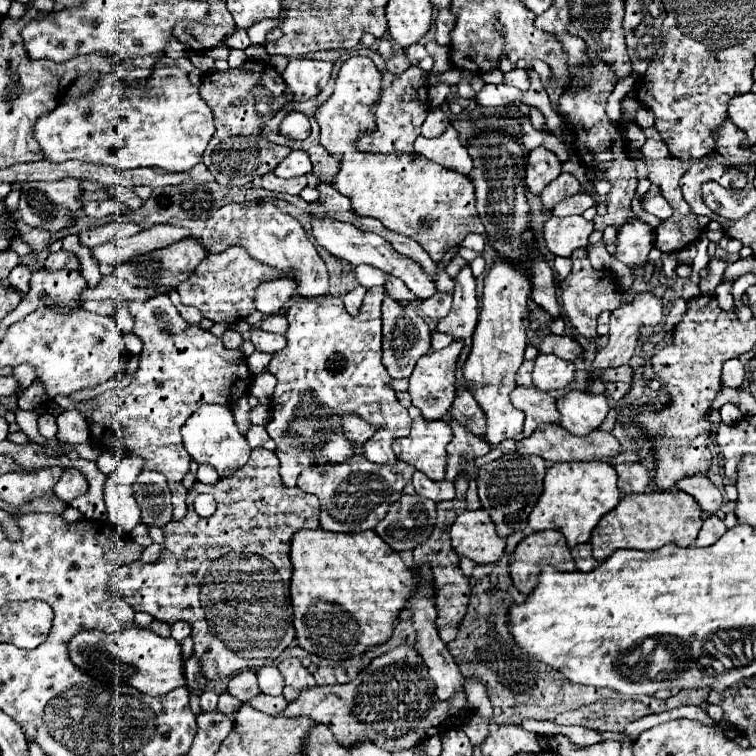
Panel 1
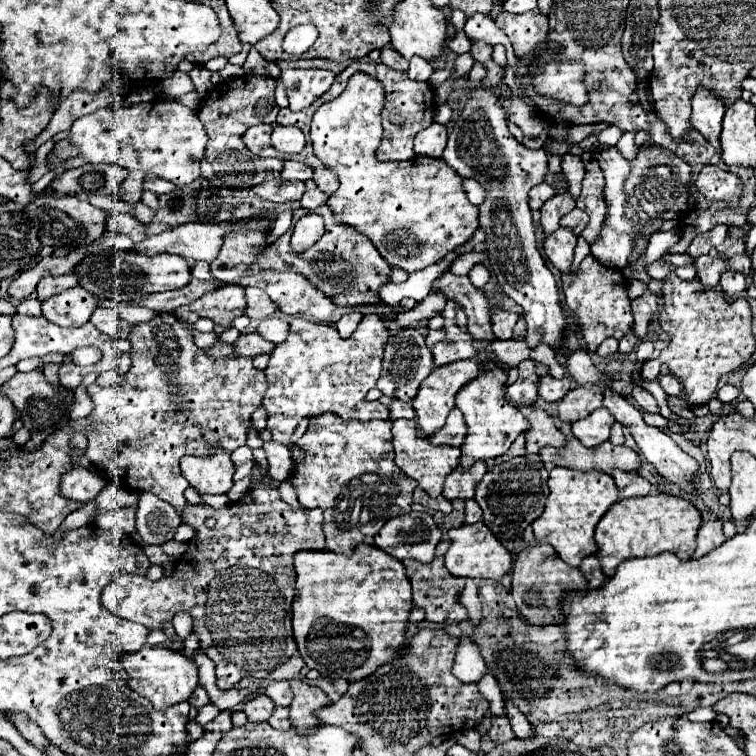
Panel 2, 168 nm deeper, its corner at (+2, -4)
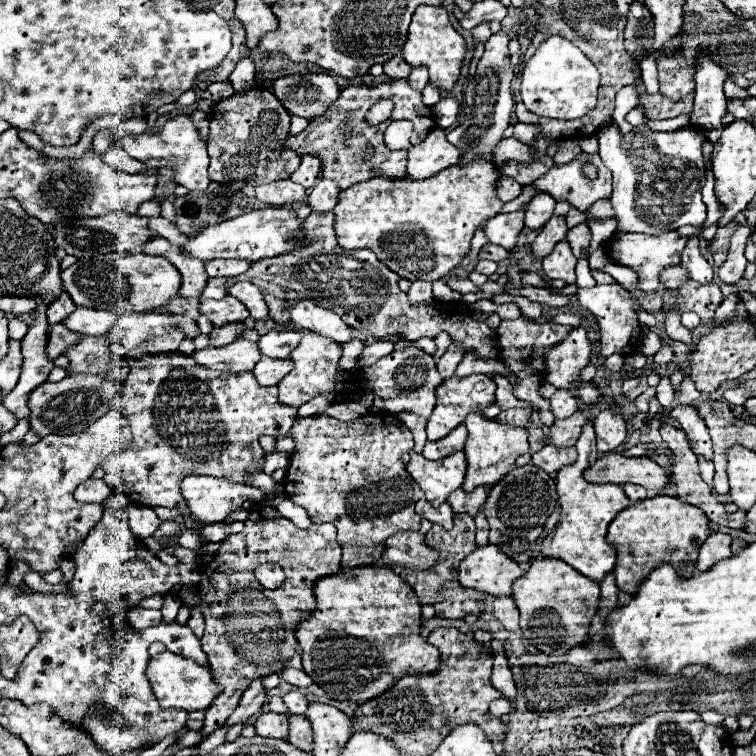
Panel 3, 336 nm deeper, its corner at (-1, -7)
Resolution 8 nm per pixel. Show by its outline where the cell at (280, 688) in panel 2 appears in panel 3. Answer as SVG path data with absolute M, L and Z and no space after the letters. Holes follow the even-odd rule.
M289 692L283 696L283 702L291 714L303 714L307 710L307 698L301 692Z

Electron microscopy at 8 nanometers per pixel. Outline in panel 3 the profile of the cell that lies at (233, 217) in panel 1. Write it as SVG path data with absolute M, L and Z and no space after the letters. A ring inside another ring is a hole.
M297 300L297 302L285 302L285 304L289 304L287 310L293 326L329 336L339 344L353 338L349 326L335 312L315 304L313 300Z

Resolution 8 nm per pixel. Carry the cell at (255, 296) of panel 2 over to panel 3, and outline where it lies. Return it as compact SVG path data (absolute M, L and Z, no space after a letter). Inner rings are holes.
M237 282L237 284L233 284L229 288L229 294L239 298L247 306L249 314L255 320L265 320L269 316L269 310L267 310L267 304L263 300L263 294L261 294L261 290L255 284L251 284L251 282Z

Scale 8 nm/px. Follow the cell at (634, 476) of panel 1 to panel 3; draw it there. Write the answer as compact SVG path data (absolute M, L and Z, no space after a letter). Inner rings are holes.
M623 484L623 490L625 494L629 496L631 502L637 502L637 500L643 500L647 498L647 490L643 486L635 486L635 484Z

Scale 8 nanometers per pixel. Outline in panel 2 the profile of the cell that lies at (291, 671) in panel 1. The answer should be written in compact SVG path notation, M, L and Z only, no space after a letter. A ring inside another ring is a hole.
M290 681L294 691L294 701L290 705L290 721L300 733L314 733L322 723L316 717L316 711L324 705L330 705L326 693L306 681Z

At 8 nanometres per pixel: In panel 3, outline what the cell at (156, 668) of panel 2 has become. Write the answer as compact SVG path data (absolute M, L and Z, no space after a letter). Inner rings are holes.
M173 652L155 654L149 660L145 674L151 682L153 694L155 694L161 708L183 708L187 712L205 710L213 702L213 698L221 692L221 688L213 682L211 670L207 666L199 666L193 660L187 660L187 658L173 654Z

